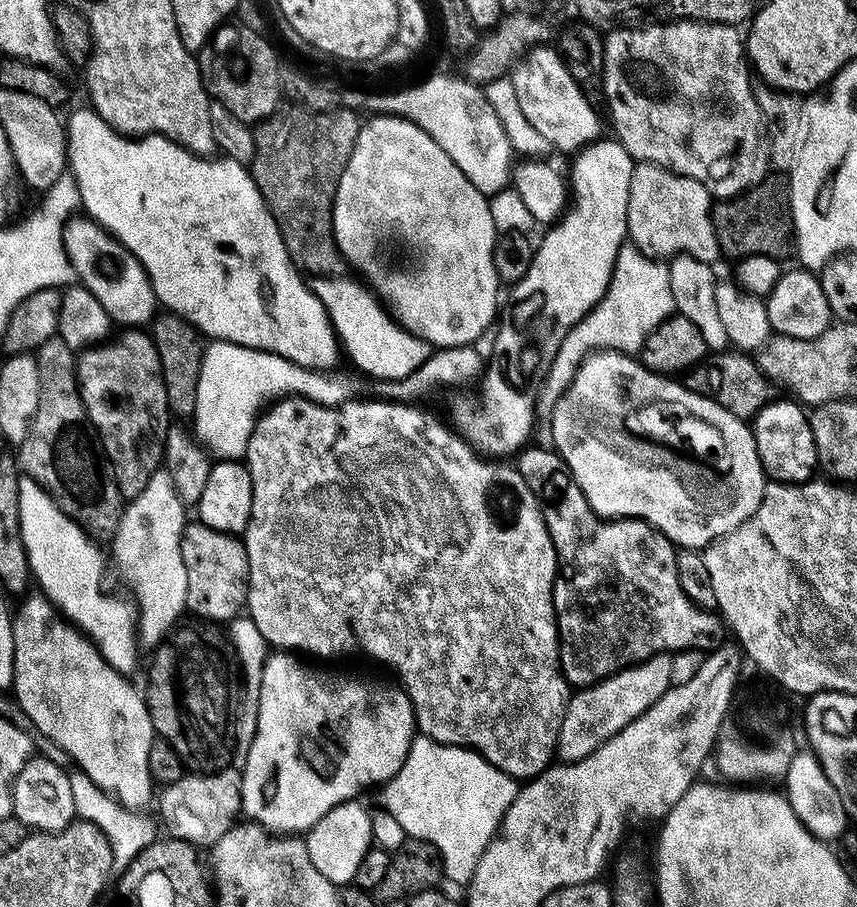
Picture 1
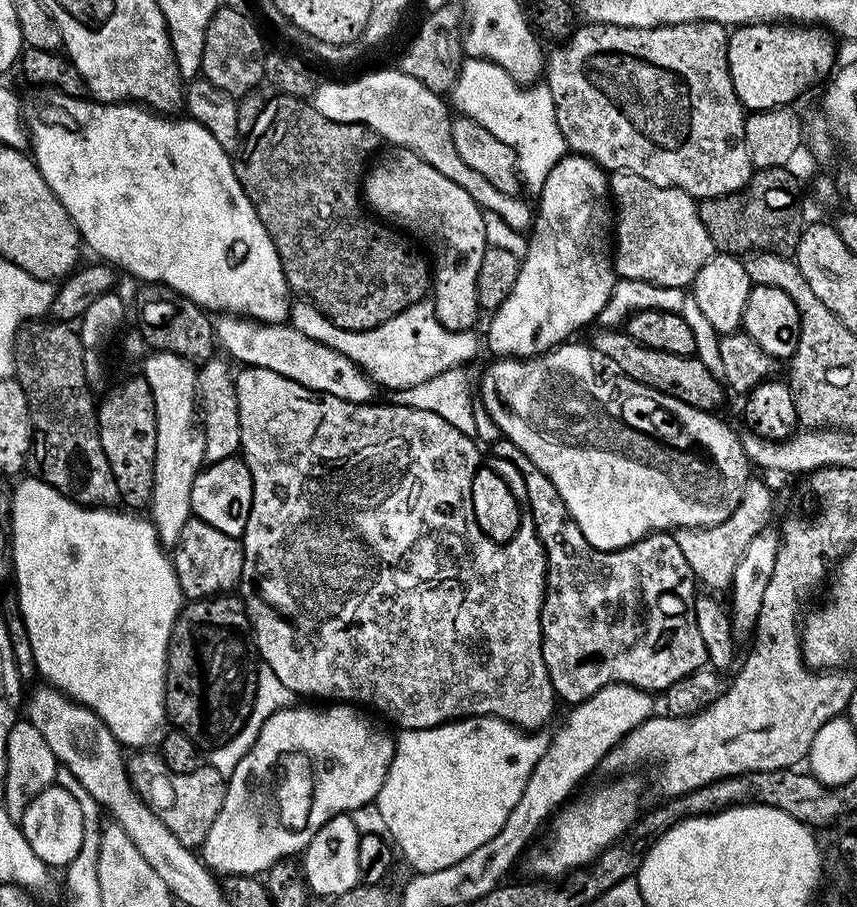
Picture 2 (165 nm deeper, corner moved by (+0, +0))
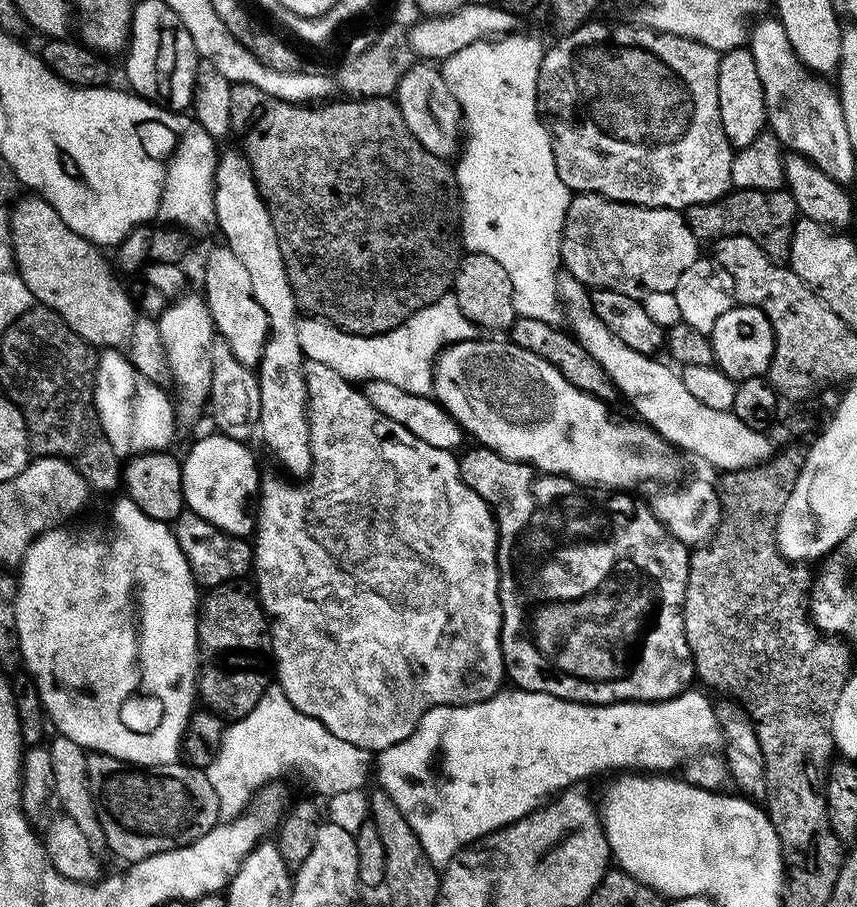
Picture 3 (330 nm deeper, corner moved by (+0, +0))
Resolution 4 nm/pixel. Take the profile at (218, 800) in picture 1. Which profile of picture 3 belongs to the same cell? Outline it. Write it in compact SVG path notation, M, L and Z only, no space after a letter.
M107 752L91 753L86 762L86 770L107 849L111 849L123 862L145 860L159 852L181 848L221 823L218 794L214 794L214 786L210 786L207 771L191 768L183 762L145 768L138 764L128 764L125 760L108 755Z

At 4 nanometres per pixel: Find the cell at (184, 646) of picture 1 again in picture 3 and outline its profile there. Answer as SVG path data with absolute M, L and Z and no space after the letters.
M251 583L223 584L203 593L198 604L196 643L199 703L228 722L250 714L274 680L270 621Z

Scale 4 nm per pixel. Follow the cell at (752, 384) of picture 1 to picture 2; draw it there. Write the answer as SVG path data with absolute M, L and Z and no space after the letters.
M608 331L612 332L600 332L596 337L591 337L590 343L598 350L598 354L610 358L614 366L618 366L620 372L664 395L681 399L690 406L710 413L717 411L716 407L724 400L725 385L717 376L710 374L710 370L706 370L706 366L702 366L702 362L695 356L679 356L678 354L666 354L666 350L650 350L634 342L634 338L630 338L627 331Z

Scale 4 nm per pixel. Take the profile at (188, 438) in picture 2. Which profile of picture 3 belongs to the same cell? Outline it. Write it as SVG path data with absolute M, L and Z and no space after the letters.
M184 294L168 306L158 317L160 337L164 343L164 353L168 359L168 370L171 383L176 383L178 412L181 417L192 420L201 411L205 411L210 394L210 378L212 377L211 344L218 336L212 322L211 314L205 304L205 297Z

